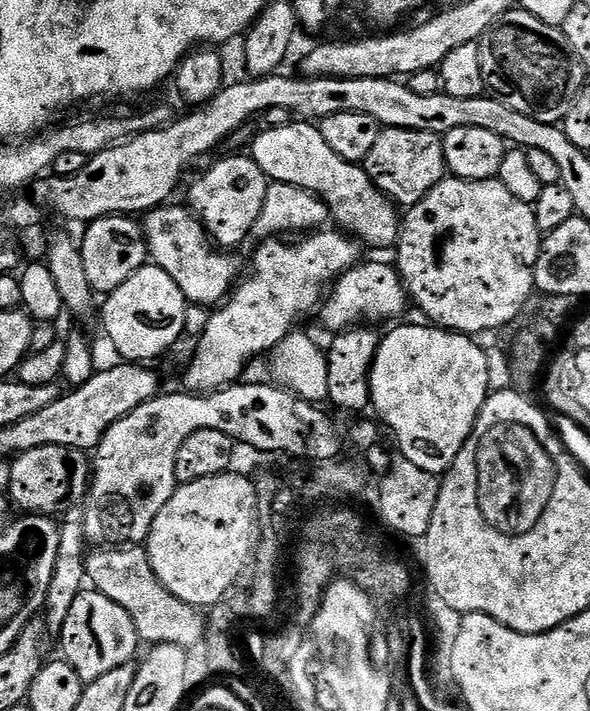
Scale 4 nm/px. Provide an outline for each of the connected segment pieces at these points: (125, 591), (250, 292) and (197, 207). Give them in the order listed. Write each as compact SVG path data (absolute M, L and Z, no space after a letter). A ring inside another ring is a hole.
M104 546L93 552L96 553L87 557L87 583L95 591L110 598L110 602L118 602L118 606L130 614L130 622L134 622L134 630L138 630L145 645L173 644L192 650L195 644L205 643L206 620L201 609L193 608L166 590L158 574L154 574L148 553L143 547Z
M317 230L305 235L297 244L287 244L284 238L268 238L256 252L252 260L253 276L245 275L235 285L234 291L215 309L212 317L202 324L202 335L195 341L196 353L192 356L192 365L184 372L183 387L192 394L221 392L229 384L235 384L248 368L248 363L263 352L271 353L297 327L303 316L308 316L321 307L326 296L326 289L339 280L344 272L361 263L361 245L343 231L328 232Z
M251 155L228 156L193 182L187 203L200 219L209 237L221 249L236 250L248 235L253 235L258 214L262 214L262 206L266 202L269 183L268 175L261 170L258 162L252 160Z

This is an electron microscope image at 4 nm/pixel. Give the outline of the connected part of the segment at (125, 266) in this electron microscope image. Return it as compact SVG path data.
M107 216L93 220L83 229L84 240L79 241L82 263L90 278L90 286L98 294L118 290L139 268L149 263L148 241L144 239L144 229L139 219L130 216Z

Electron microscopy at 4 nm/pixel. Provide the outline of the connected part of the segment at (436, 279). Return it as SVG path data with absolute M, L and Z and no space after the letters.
M446 178L422 198L413 208L407 209L403 213L402 223L400 225L400 239L398 247L395 249L396 260L400 279L404 281L405 289L413 305L417 304L426 315L429 316L433 325L449 329L461 334L477 334L476 332L492 332L495 328L504 328L511 325L520 317L526 305L533 299L536 283L534 282L534 266L538 262L540 253L540 242L542 233L540 227L536 225L536 214L533 205L526 202L518 202L506 186L502 186L499 179L490 180L458 180L455 178Z

